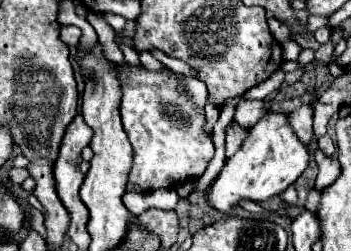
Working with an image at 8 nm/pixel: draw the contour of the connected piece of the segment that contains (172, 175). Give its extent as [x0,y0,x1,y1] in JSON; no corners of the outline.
[113,64,215,192]

